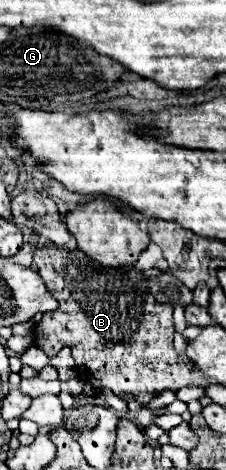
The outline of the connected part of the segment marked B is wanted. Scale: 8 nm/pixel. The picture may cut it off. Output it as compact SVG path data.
M58 247L38 249L34 253L34 263L48 291L60 303L60 307L50 317L44 317L36 325L36 345L48 357L56 357L62 347L70 347L76 369L82 375L80 377L82 381L90 383L96 389L110 389L126 401L136 399L140 403L148 403L154 397L158 397L164 389L178 391L182 387L206 387L208 379L204 379L202 375L192 375L192 371L196 369L192 361L188 361L188 357L184 355L178 355L172 347L172 337L174 337L172 305L164 305L164 303L152 305L154 297L148 291L148 281L140 275L136 267L132 269L102 267L90 261L84 253L80 253L80 249L64 251Z

